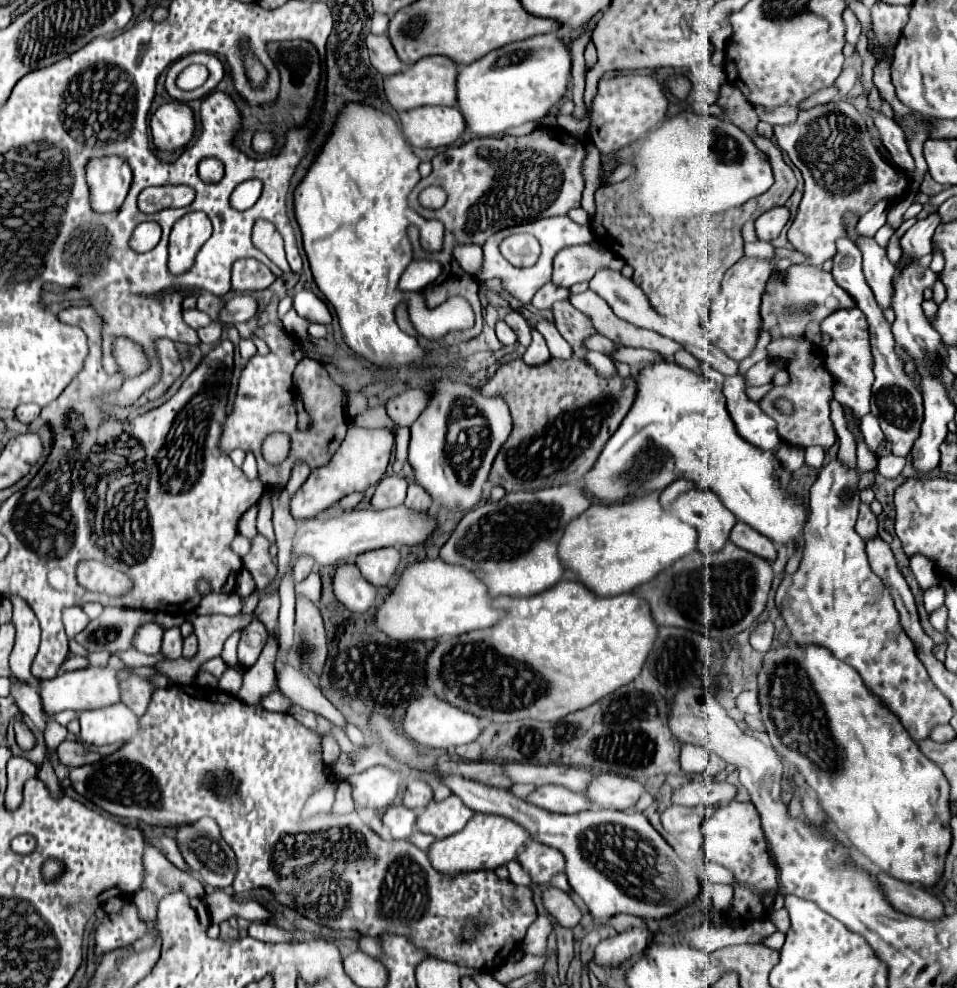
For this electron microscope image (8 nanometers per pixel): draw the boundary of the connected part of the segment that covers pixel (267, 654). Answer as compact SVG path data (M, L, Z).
M275 629L275 633L269 635L267 645L263 649L261 659L245 673L243 677L243 687L237 693L237 699L251 703L251 705L259 705L259 699L267 693L271 693L277 685L275 679L275 659L281 653L279 649L279 631Z

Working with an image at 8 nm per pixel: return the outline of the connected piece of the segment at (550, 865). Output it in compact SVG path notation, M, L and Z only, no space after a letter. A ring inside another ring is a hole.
M533 839L525 843L525 847L517 853L515 861L523 869L527 869L531 883L537 883L537 885L547 885L555 873L565 871L563 855L553 847L547 847Z

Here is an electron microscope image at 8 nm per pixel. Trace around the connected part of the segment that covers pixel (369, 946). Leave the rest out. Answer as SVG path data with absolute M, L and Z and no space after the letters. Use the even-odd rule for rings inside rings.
M361 937L361 945L359 947L361 947L361 951L365 951L367 955L371 955L375 959L379 959L379 955L381 955L381 943L377 939Z

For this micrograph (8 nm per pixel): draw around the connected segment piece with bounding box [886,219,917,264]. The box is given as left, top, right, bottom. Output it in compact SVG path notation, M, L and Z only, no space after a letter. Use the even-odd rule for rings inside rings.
M909 219L909 221L905 221L899 229L895 229L895 233L893 233L888 246L886 248L887 256L891 262L897 264L900 261L902 255L902 248L900 246L900 239L903 237L903 233L915 223L917 219Z

